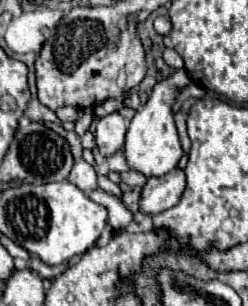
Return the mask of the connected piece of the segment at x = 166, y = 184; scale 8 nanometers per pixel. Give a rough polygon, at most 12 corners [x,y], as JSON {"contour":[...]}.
{"contour":[[176,167],[142,189],[140,211],[160,213],[182,199],[186,175]]}

